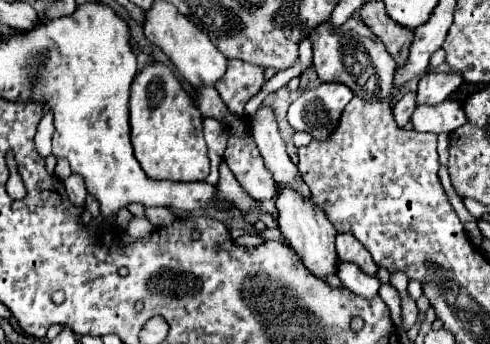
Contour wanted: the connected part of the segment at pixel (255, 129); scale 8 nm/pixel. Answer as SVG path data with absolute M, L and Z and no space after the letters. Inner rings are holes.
M258 108L258 112L254 114L254 118L252 118L252 136L254 136L254 142L260 150L260 154L262 154L264 166L274 176L274 182L280 188L294 188L304 198L310 196L304 180L300 178L300 172L298 172L296 164L292 164L292 160L286 154L284 140L280 138L278 124L276 124L274 114L270 112L270 108Z

